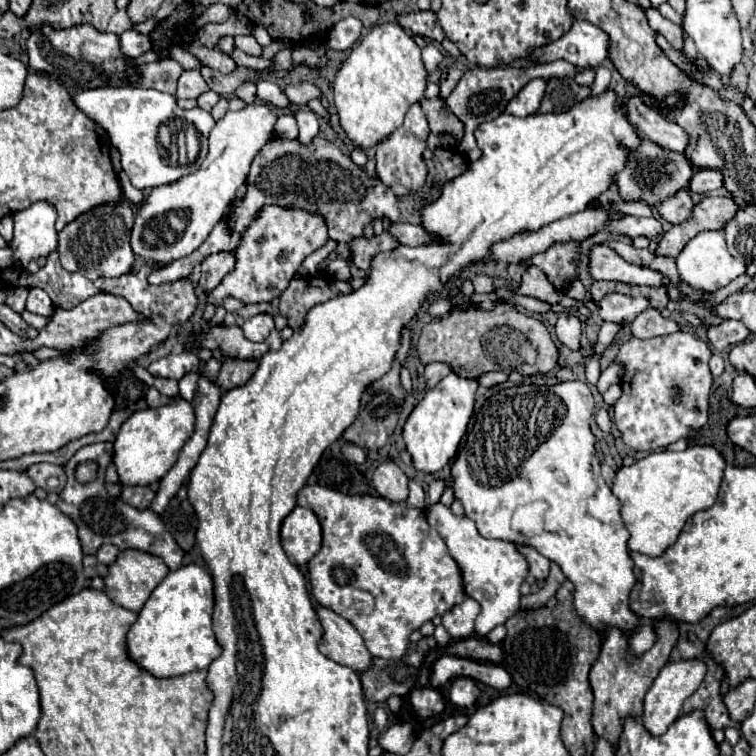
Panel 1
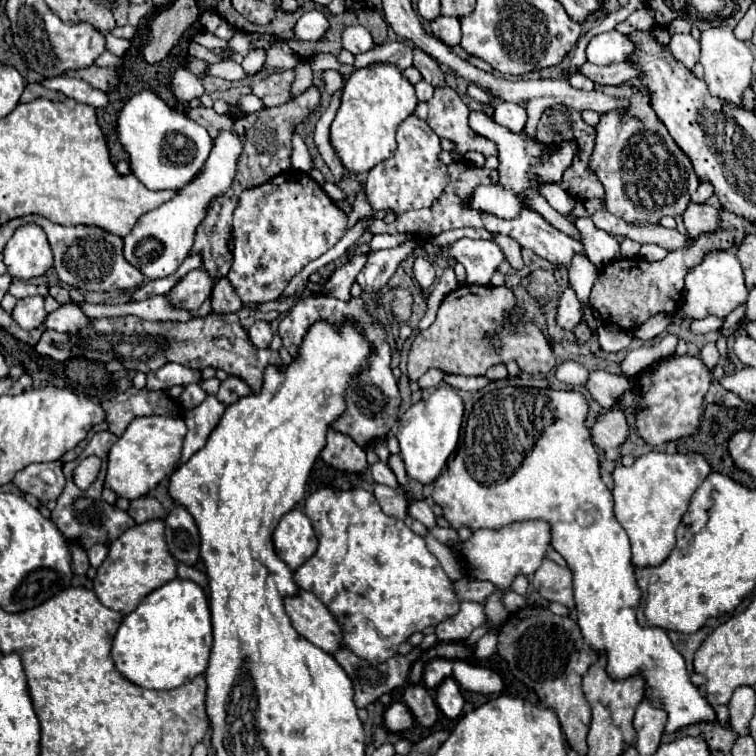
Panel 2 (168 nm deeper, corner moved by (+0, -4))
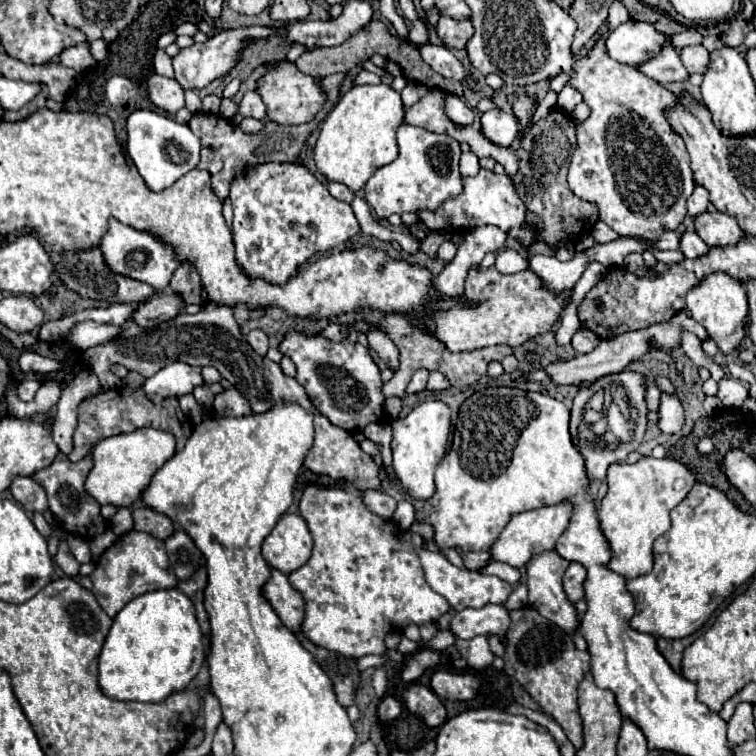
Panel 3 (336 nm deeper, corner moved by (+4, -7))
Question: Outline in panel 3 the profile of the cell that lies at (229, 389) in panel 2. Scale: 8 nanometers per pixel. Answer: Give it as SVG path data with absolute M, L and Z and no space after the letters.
M228 388L216 394L216 412L220 416L246 416L252 410L248 406L248 400L236 388Z

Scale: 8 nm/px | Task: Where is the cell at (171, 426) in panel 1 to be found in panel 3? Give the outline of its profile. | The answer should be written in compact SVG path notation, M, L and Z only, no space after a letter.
M150 426L138 428L130 434L104 438L96 444L92 452L94 468L90 470L90 476L86 480L86 490L90 492L90 496L98 500L98 504L112 504L116 508L132 506L150 484L154 472L158 472L158 468L162 468L174 454L176 454L174 434Z

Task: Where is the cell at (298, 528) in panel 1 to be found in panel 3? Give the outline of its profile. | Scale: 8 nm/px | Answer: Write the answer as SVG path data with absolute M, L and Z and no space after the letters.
M284 514L262 544L264 560L282 574L290 574L306 564L310 552L312 536L300 514Z

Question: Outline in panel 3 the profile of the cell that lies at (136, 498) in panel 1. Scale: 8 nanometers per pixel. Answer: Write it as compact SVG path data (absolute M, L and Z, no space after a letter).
M146 506L136 508L136 510L132 510L132 516L134 516L134 530L148 532L158 540L166 540L170 536L170 532L174 532L172 520L152 508L146 508Z

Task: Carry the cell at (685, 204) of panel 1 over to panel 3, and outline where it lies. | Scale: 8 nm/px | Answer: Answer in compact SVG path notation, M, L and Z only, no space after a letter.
M704 212L694 218L696 234L708 244L708 246L726 246L736 244L744 232L740 230L738 222L722 212Z

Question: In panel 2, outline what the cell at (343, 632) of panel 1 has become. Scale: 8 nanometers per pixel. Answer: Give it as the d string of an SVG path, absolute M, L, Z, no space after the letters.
M298 589L296 595L284 597L286 613L294 629L326 653L334 653L342 645L342 631L332 613L314 597L314 593Z

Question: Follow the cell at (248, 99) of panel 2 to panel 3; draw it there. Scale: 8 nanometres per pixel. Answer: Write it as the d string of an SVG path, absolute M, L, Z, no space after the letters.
M222 98L220 104L220 116L226 116L226 120L234 118L238 114L238 104L232 98Z

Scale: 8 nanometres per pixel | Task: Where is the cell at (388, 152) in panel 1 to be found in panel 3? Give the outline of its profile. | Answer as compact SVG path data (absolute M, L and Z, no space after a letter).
M402 124L398 128L398 146L400 156L392 164L378 168L376 174L364 186L366 202L374 210L376 218L384 220L390 214L438 208L438 204L462 192L462 176L458 172L460 144L454 138L434 134L418 126Z

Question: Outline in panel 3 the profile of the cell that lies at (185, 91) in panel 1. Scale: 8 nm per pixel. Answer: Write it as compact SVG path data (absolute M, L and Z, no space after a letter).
M152 74L148 80L148 96L150 100L166 110L166 112L178 112L184 106L184 90L182 86L166 76Z

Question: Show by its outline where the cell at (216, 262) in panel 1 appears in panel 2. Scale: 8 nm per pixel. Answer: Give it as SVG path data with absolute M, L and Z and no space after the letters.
M202 269L190 271L174 289L168 293L168 301L176 309L186 309L186 311L196 311L212 293L214 281L206 275Z

